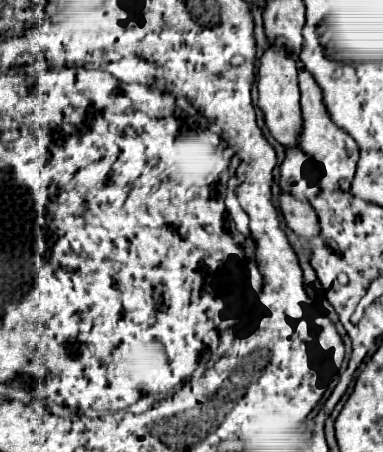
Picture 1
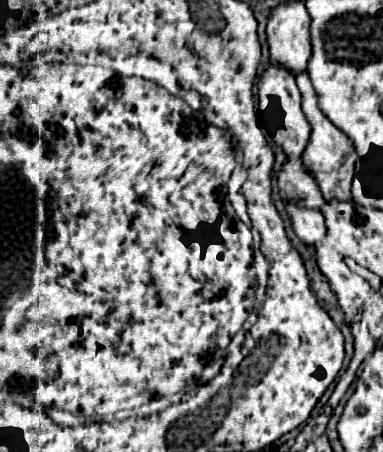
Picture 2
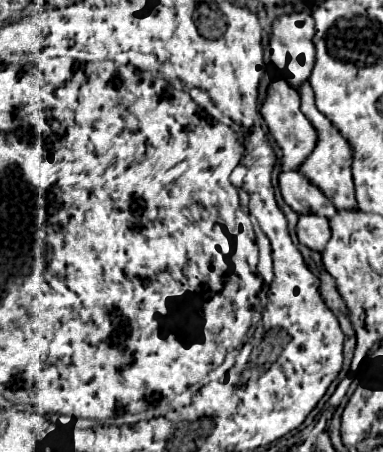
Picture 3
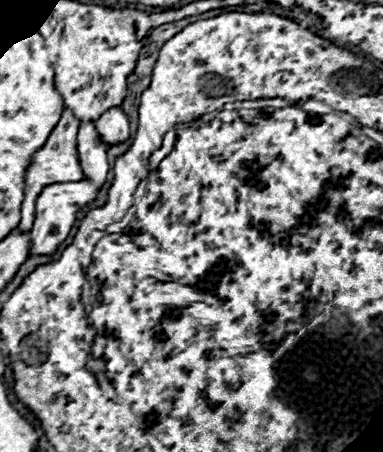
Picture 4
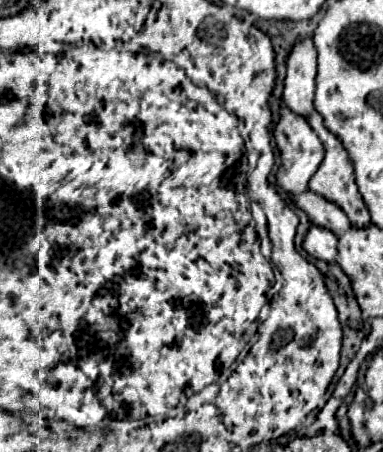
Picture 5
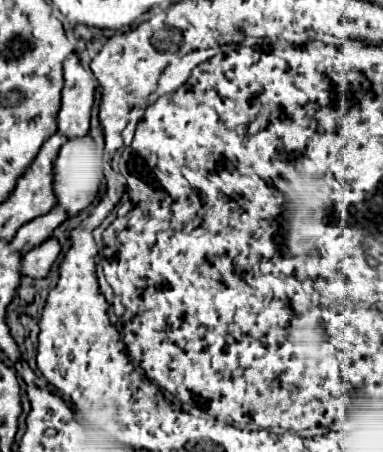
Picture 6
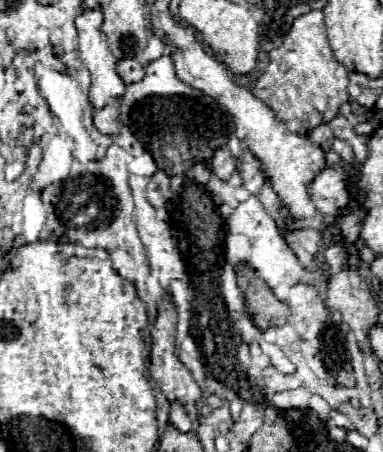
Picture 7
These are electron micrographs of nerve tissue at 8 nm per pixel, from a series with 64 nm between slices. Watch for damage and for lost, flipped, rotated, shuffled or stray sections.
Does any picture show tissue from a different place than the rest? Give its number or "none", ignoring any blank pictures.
7

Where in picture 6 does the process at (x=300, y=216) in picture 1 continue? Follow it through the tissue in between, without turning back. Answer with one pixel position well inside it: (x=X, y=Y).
(x=35, y=263)

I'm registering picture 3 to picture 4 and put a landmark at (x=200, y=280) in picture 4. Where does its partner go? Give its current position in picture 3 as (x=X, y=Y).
(x=147, y=195)

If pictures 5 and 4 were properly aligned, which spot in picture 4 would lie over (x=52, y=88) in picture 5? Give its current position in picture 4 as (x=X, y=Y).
(x=188, y=422)

